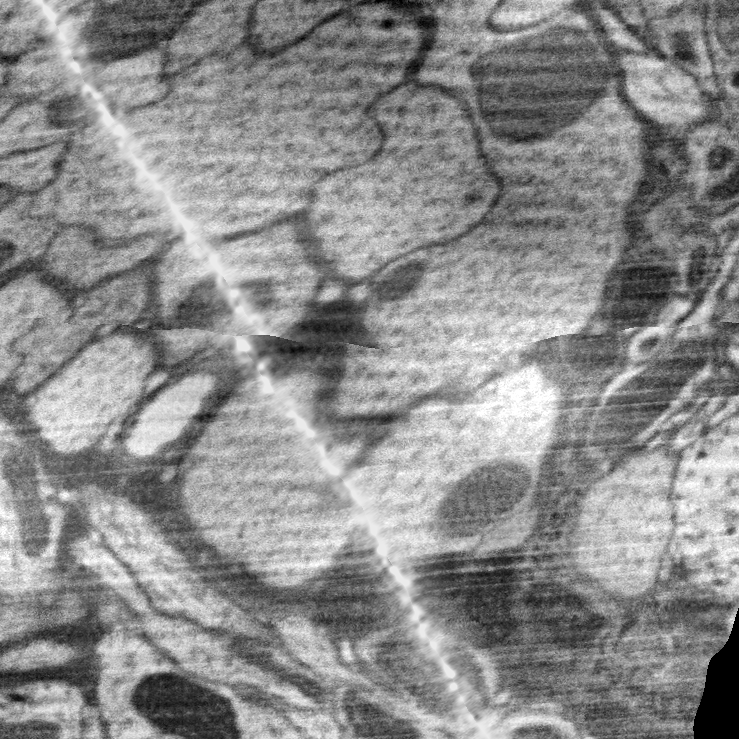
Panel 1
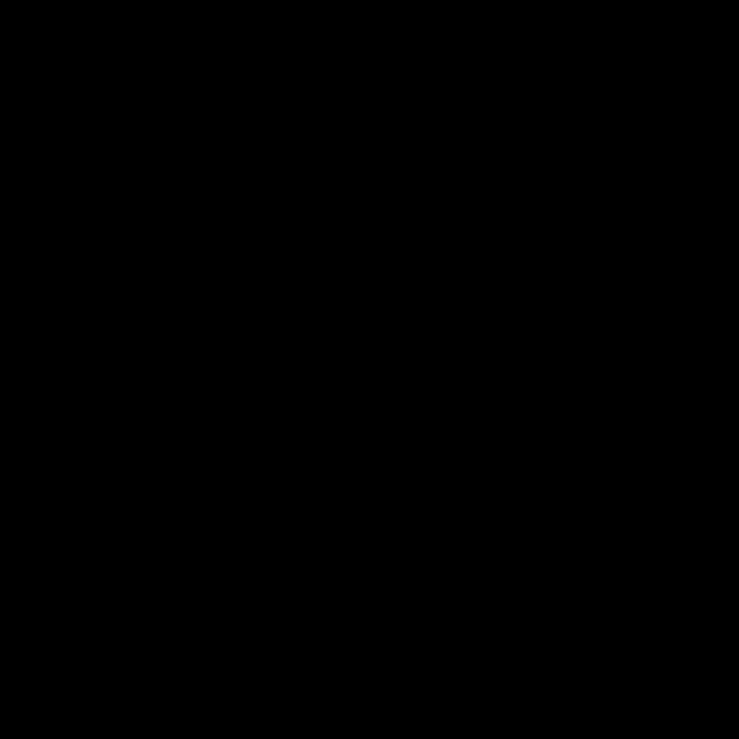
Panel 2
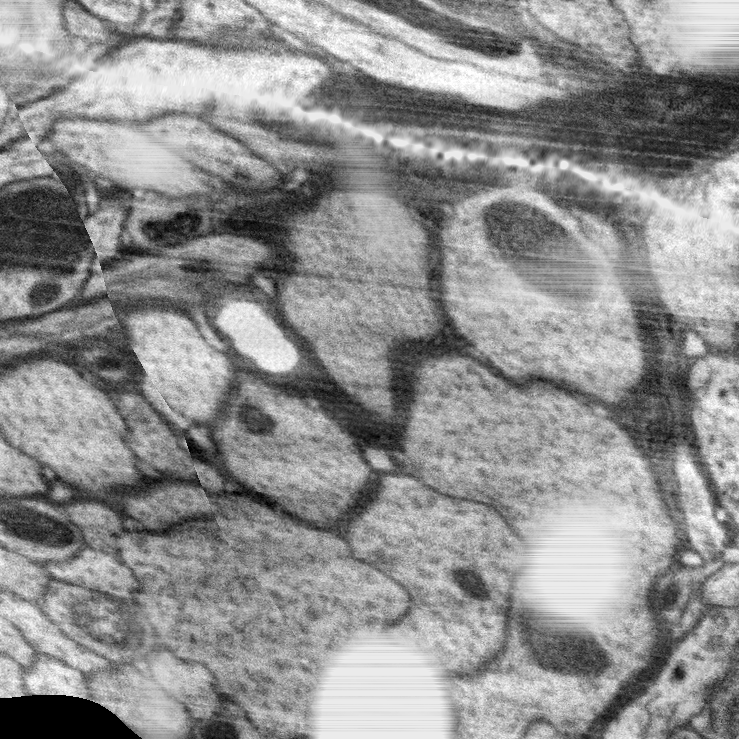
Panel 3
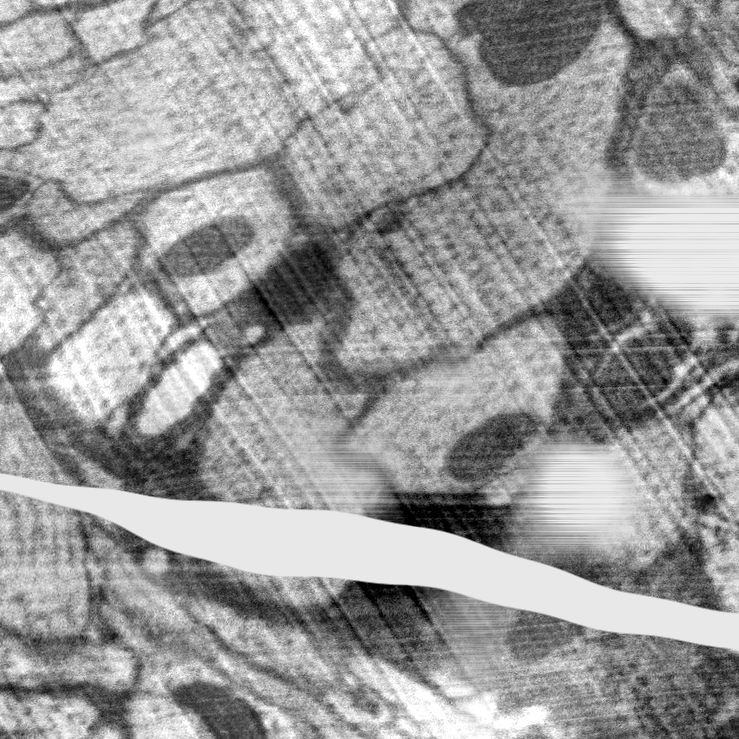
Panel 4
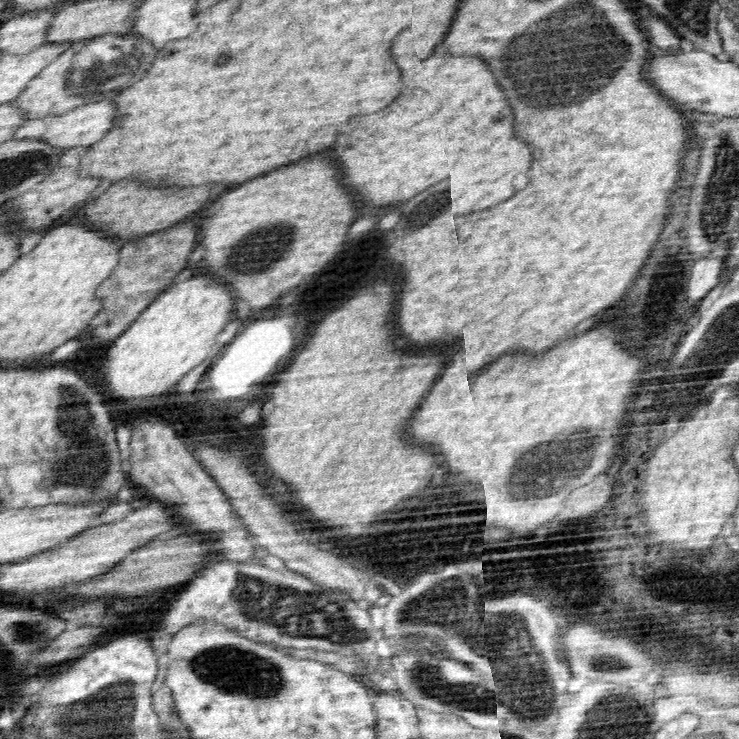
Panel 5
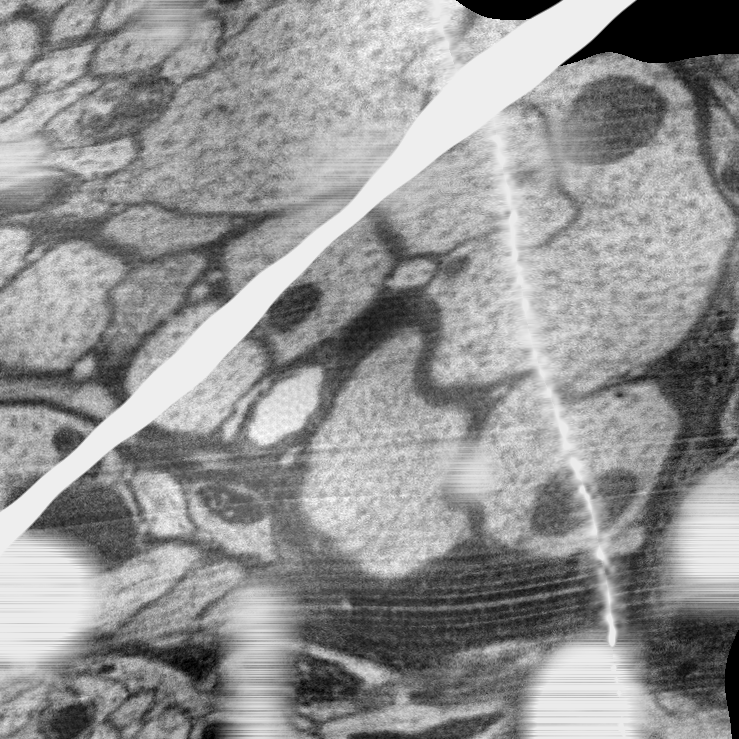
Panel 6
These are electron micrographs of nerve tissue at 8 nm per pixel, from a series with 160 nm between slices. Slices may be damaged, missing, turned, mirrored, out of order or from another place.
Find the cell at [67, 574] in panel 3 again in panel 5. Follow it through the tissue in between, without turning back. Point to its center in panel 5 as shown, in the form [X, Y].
[83, 127]

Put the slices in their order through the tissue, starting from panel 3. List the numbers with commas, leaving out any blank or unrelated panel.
3, 6, 5, 1, 4

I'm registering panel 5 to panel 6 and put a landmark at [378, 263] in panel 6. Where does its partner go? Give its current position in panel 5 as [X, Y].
[363, 194]

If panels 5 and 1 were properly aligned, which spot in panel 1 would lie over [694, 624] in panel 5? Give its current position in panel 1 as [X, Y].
[636, 645]

